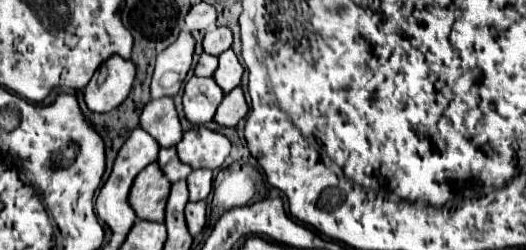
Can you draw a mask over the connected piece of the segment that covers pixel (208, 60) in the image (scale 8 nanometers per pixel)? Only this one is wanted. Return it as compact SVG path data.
M202 54L198 60L198 66L194 68L196 76L212 76L218 68L218 58L212 54Z

